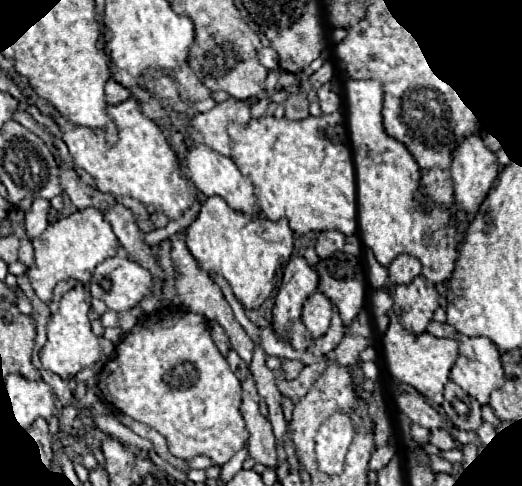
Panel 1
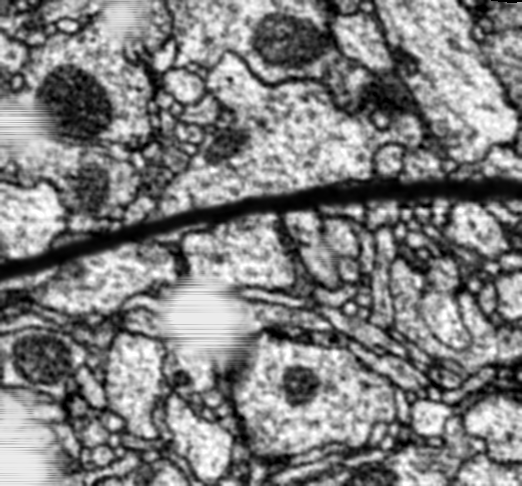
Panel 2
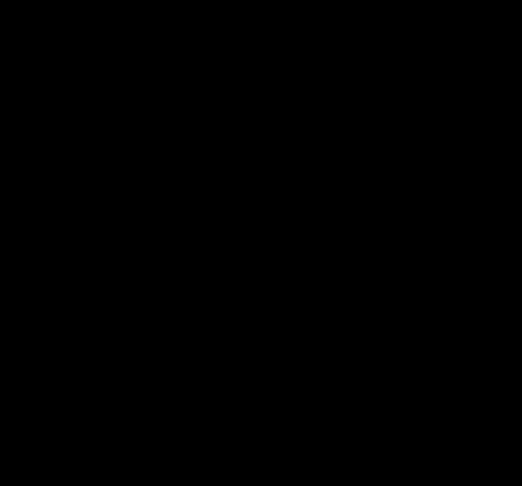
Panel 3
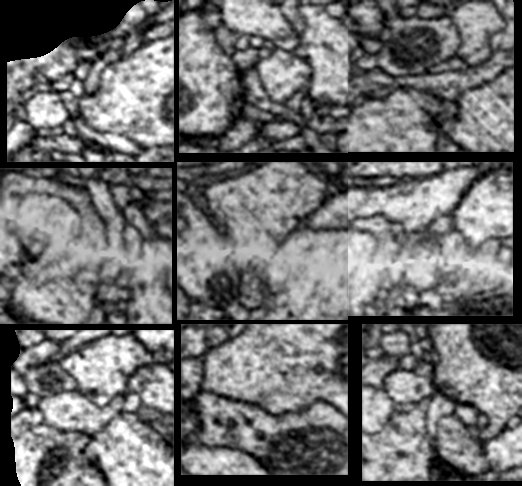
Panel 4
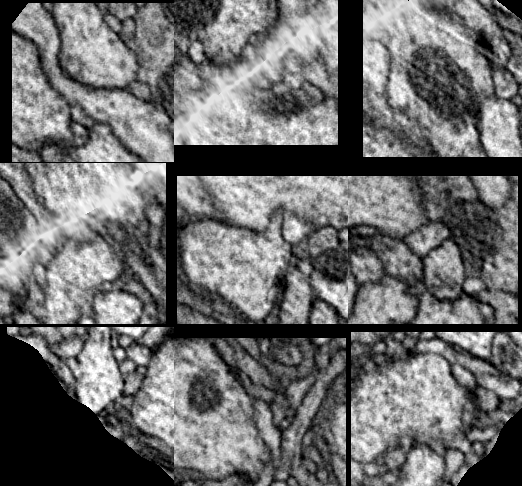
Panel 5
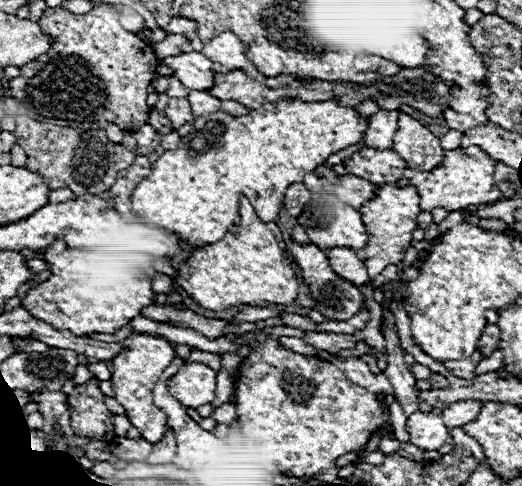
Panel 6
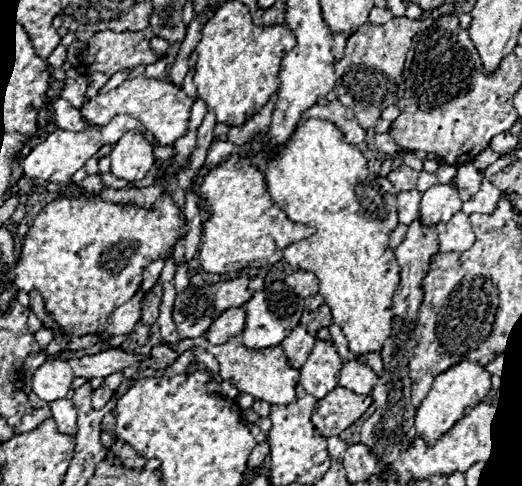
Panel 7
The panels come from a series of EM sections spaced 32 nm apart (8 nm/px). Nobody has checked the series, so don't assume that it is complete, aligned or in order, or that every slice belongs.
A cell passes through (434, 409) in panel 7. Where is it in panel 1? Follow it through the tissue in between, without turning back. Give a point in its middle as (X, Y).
(473, 167)

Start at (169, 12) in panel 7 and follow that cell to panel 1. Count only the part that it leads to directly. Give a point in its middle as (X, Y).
(26, 170)

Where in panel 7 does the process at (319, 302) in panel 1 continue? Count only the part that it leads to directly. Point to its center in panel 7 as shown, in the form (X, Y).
(229, 323)

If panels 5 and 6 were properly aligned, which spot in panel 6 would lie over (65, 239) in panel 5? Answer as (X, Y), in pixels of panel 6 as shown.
(111, 361)

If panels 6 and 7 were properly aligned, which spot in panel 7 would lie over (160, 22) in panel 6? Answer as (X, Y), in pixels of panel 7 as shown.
(494, 174)

